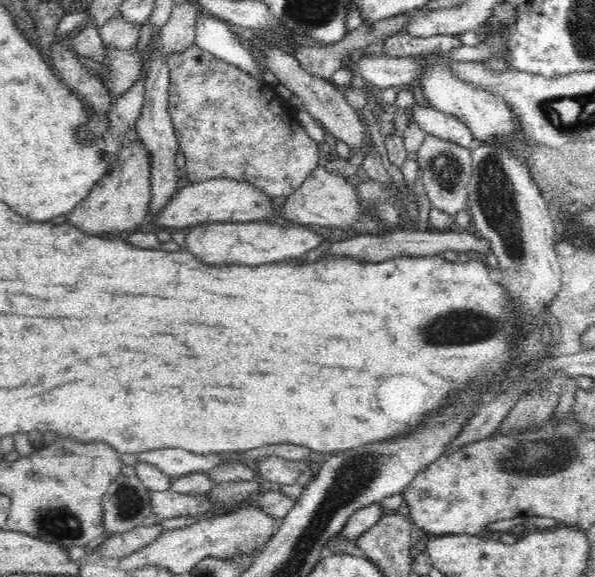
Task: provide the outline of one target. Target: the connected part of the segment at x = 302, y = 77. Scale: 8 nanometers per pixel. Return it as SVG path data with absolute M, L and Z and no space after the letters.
M265 44L263 48L263 56L265 62L263 64L267 69L279 80L279 84L290 89L295 93L303 104L303 108L309 111L310 115L318 124L322 124L328 138L331 141L339 139L355 150L360 149L361 146L367 146L363 143L363 132L365 127L359 117L355 113L355 109L347 102L345 95L343 95L335 86L328 83L326 79L313 76L309 74L291 55L291 49L279 47L279 45Z

